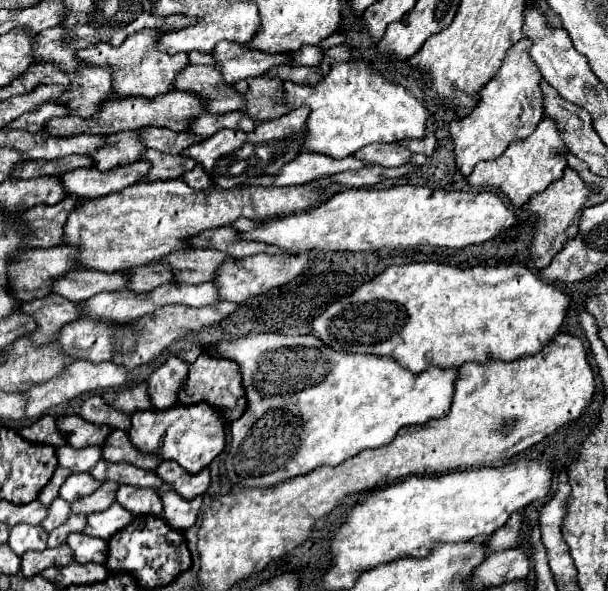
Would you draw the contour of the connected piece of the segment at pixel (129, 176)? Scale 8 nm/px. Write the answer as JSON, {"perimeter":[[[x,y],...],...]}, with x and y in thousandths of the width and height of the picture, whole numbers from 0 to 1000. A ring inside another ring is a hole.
{"perimeter":[[[219,274],[199,284],[183,288],[160,288],[160,284],[137,284],[137,288],[117,288],[110,294],[97,294],[97,308],[104,308],[110,332],[127,335],[163,335],[183,325],[196,325],[222,308],[229,308],[242,291],[248,277],[245,274]]]}

